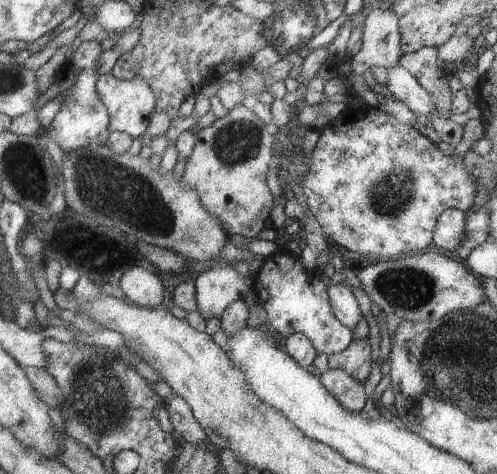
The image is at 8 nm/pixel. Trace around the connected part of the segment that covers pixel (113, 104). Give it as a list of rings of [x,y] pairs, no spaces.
[[[112,72],[105,73],[99,78],[98,91],[110,112],[112,133],[125,132],[133,137],[144,133],[157,102],[146,78],[121,80]]]

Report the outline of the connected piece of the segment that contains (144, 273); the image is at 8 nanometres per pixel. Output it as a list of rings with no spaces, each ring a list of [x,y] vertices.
[[[135,266],[119,281],[120,288],[131,303],[145,308],[161,308],[165,302],[165,288],[152,267]]]

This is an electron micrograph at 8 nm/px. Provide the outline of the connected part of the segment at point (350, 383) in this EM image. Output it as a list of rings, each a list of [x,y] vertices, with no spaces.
[[[331,370],[321,376],[327,390],[349,410],[349,412],[361,412],[367,404],[367,392],[365,384],[355,380],[345,370]]]

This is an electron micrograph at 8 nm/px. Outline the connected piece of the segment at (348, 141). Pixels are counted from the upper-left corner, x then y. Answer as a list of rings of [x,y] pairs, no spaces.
[[[377,107],[369,108],[369,110],[346,110],[337,118],[329,121],[327,126],[323,128],[320,134],[321,138],[314,148],[313,156],[311,156],[311,164],[309,164],[309,174],[303,180],[302,190],[306,196],[306,204],[318,221],[324,237],[332,240],[333,243],[339,244],[341,247],[358,252],[360,255],[377,256],[377,258],[397,258],[405,254],[423,251],[434,244],[434,232],[438,226],[439,218],[447,209],[461,209],[466,213],[473,209],[475,198],[477,198],[477,180],[473,178],[473,174],[467,170],[468,165],[461,156],[455,153],[447,156],[441,152],[441,148],[437,147],[437,143],[432,142],[427,136],[423,136],[419,130],[403,124],[399,120],[395,120],[393,116],[385,114]]]

